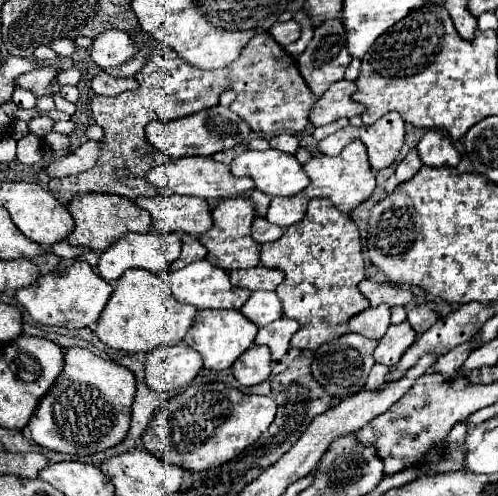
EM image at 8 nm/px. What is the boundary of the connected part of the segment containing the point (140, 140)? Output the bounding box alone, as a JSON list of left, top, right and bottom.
[50,30,316,204]

